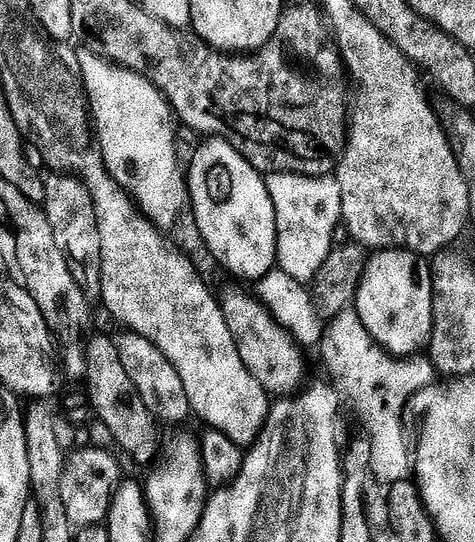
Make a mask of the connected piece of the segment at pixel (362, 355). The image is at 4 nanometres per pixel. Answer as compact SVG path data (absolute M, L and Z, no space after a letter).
M355 307L347 308L342 314L329 321L320 343L321 350L324 366L330 376L329 381L343 400L343 409L346 408L360 422L372 444L369 473L372 476L374 474L375 478L384 482L383 485L386 486L404 480L406 472L394 466L395 458L400 458L404 454L403 448L396 443L402 438L402 416L406 414L408 400L415 395L416 387L419 385L419 383L417 384L418 378L423 374L425 368L427 370L427 363L420 362L418 358L395 358L385 352L362 325L362 320L358 317Z

